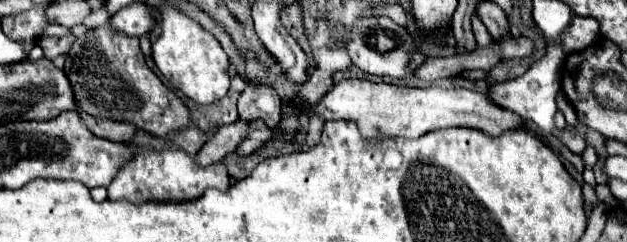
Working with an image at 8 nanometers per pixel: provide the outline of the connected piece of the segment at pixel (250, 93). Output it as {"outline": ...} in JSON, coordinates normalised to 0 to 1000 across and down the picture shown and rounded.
{"outline":[[[394,351],[378,426],[384,492],[419,492],[432,533],[448,508],[448,401],[432,351]]]}

